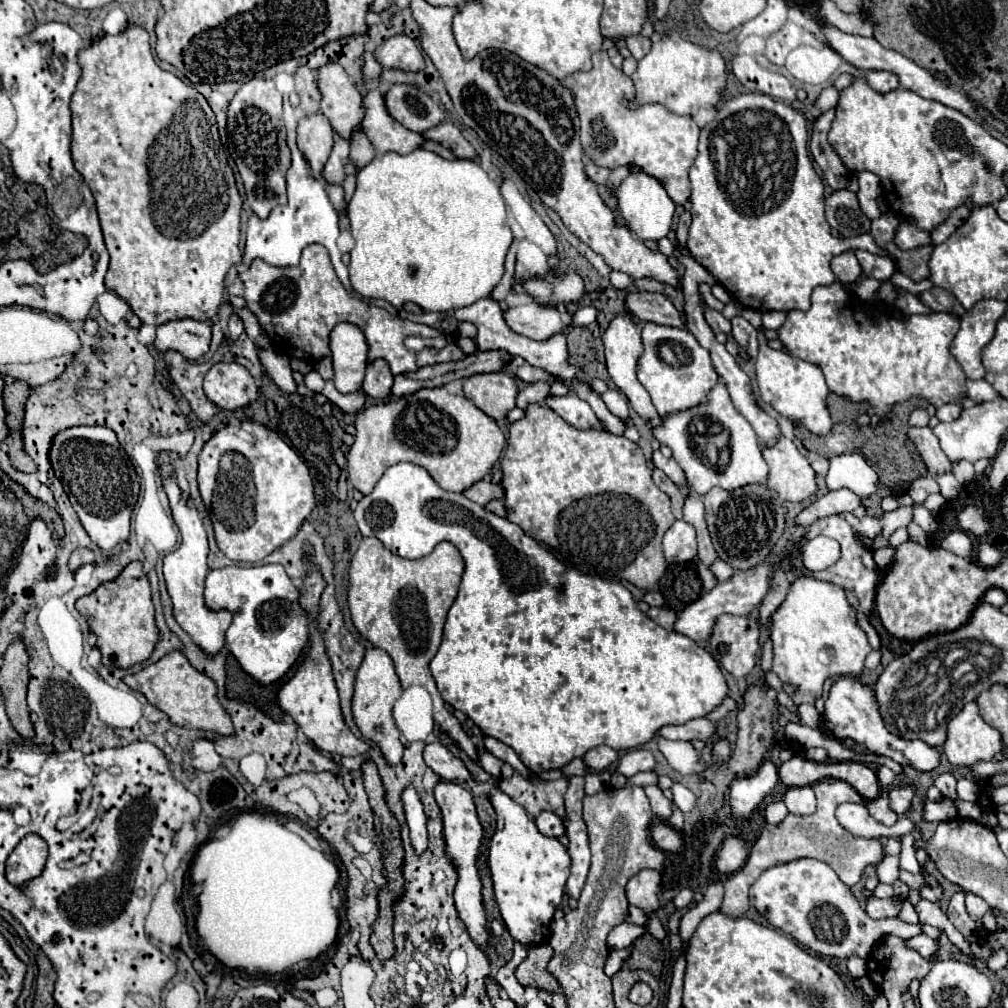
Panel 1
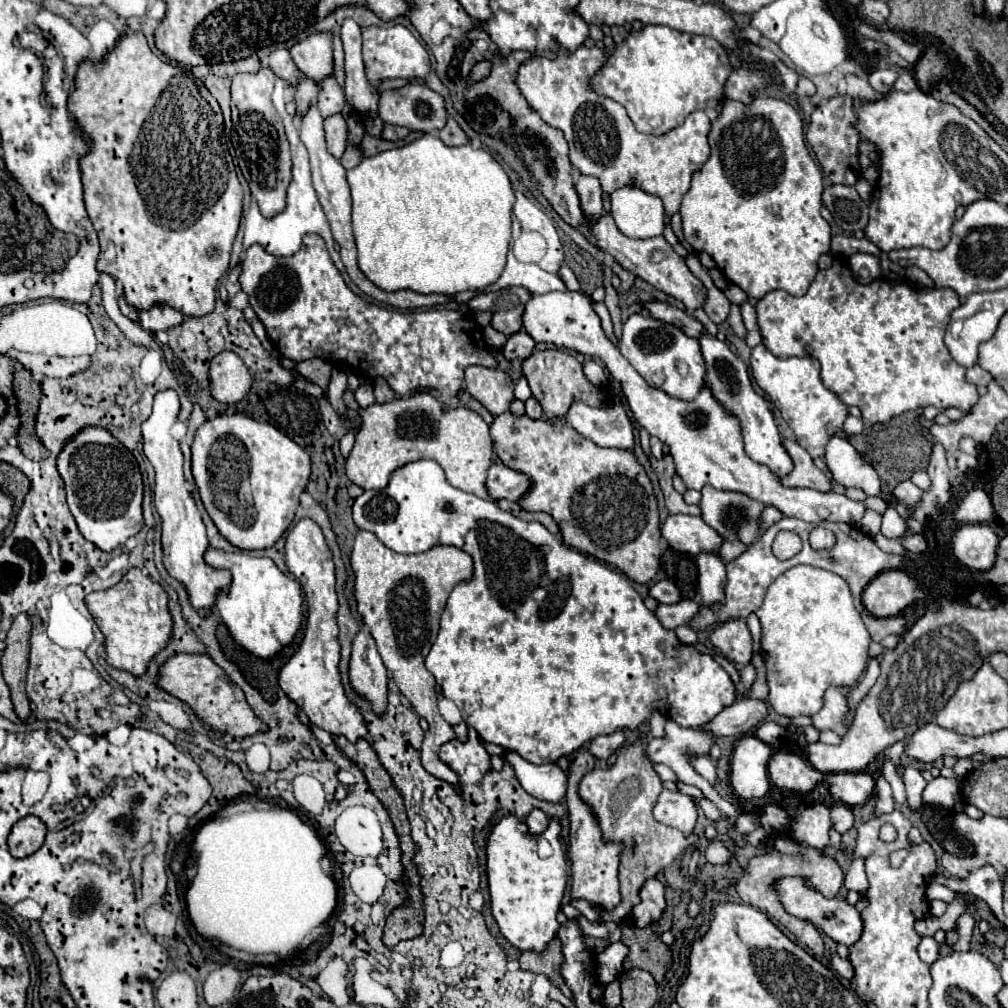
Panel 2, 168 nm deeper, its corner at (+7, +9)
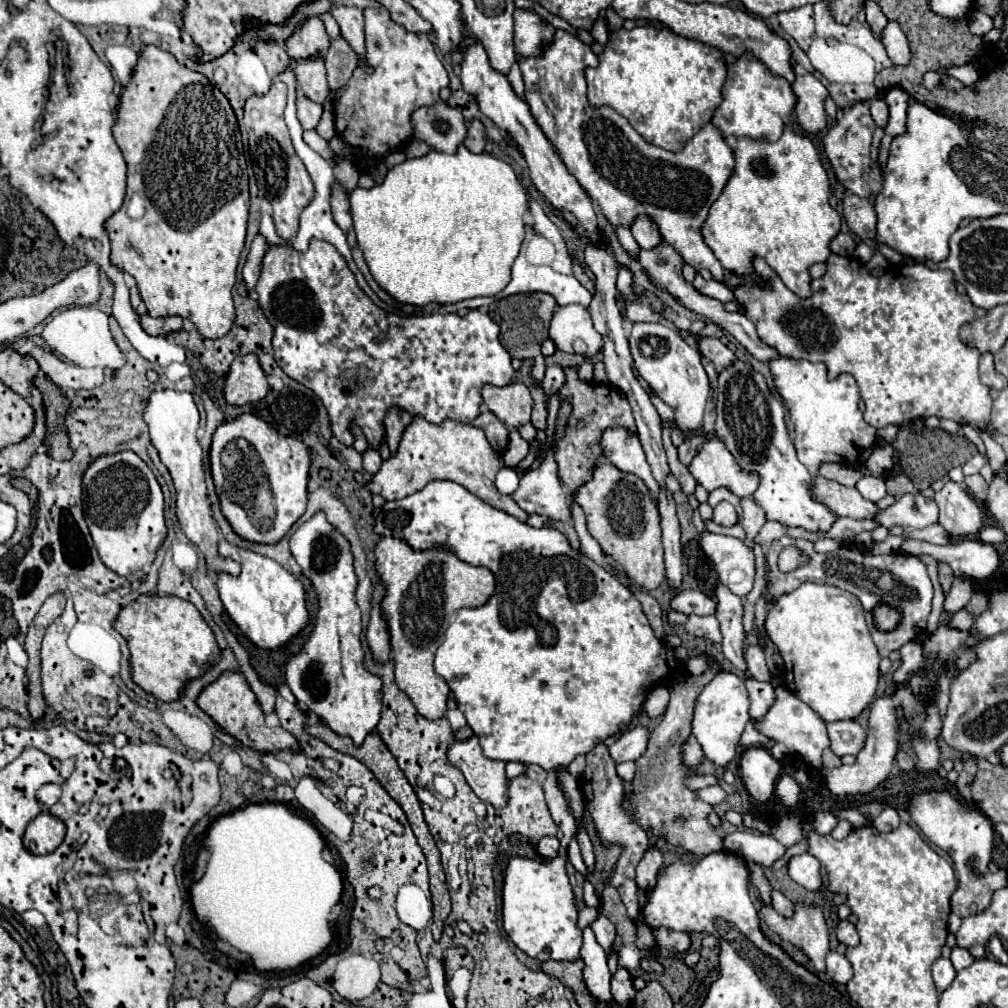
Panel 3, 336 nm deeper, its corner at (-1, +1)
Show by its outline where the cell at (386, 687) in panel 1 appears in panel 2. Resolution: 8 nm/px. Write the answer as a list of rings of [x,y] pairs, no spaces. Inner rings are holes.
[[[358,632],[350,658],[350,686],[372,706],[374,714],[384,714],[388,706],[388,672],[368,632]]]

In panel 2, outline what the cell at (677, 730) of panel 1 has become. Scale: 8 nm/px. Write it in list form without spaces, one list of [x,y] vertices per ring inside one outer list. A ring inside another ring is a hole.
[[[740,700],[732,706],[726,706],[708,726],[702,730],[718,736],[738,736],[748,732],[750,728],[758,726],[766,718],[766,704],[762,700]]]

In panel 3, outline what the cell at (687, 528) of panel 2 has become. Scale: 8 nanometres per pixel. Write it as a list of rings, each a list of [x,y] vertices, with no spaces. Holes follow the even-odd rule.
[[[704,532],[700,536],[704,554],[712,560],[720,582],[736,596],[746,596],[754,586],[756,560],[750,546],[732,536]]]

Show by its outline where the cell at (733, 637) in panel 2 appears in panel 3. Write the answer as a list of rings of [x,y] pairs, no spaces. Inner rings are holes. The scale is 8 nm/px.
[[[748,646],[746,648],[746,662],[748,662],[748,672],[752,678],[760,682],[770,682],[770,670],[764,660],[764,652],[760,646]]]

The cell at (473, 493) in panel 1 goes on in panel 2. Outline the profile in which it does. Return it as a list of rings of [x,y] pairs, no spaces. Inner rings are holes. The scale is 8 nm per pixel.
[[[492,464],[486,474],[486,490],[490,498],[506,498],[510,502],[520,500],[530,488],[528,476],[514,472],[502,464]]]

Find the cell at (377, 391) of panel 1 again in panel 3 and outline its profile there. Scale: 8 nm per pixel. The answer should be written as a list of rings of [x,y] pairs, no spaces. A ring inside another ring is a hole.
[[[392,408],[384,420],[386,426],[386,444],[392,454],[396,454],[396,446],[400,444],[400,438],[404,434],[404,428],[412,422],[412,416],[400,408]]]

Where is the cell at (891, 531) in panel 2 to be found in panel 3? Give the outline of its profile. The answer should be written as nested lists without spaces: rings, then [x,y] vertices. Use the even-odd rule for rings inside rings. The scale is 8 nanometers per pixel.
[[[906,540],[902,544],[902,552],[906,554],[930,554],[934,560],[938,562],[946,562],[954,576],[966,576],[966,578],[974,578],[974,580],[986,580],[988,576],[992,576],[1000,564],[998,552],[994,546],[990,544],[982,544],[980,540],[962,540],[956,544],[948,544],[948,546],[936,546],[930,542],[922,542],[922,540]]]

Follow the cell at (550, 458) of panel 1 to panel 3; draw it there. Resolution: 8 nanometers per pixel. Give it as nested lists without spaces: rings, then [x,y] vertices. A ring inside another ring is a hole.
[[[598,462],[594,478],[580,486],[576,496],[572,496],[584,512],[588,522],[588,532],[598,540],[604,554],[608,554],[626,574],[644,590],[658,588],[664,578],[664,548],[660,514],[652,502],[650,490],[634,474],[620,472],[616,466]]]

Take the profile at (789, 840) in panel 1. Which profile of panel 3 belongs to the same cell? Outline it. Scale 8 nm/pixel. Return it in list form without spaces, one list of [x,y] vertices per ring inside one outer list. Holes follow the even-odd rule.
[[[796,904],[796,912],[792,918],[780,916],[772,906],[764,906],[760,912],[766,926],[774,934],[800,948],[810,958],[810,962],[818,972],[826,970],[824,958],[830,952],[830,946],[828,946],[828,928],[820,908]]]

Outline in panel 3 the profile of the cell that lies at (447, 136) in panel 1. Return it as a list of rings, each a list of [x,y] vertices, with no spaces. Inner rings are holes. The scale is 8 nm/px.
[[[480,120],[468,122],[468,136],[464,140],[464,146],[474,154],[482,154],[486,144],[488,144],[488,138],[484,134],[484,124]]]

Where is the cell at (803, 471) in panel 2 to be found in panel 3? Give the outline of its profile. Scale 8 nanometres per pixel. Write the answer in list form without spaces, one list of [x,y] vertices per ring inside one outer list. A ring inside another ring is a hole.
[[[818,476],[814,480],[812,496],[816,500],[822,500],[836,516],[848,516],[848,518],[856,518],[856,520],[870,520],[880,512],[880,508],[874,502],[864,500],[856,488],[842,486],[838,482],[826,480],[822,476]]]

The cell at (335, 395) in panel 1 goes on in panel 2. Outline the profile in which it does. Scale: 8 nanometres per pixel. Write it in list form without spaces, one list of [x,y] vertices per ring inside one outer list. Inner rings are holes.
[[[360,384],[356,390],[354,390],[354,398],[356,398],[356,402],[362,406],[362,408],[366,408],[366,406],[370,406],[372,402],[374,402],[374,392],[372,392],[372,386],[370,384]]]

